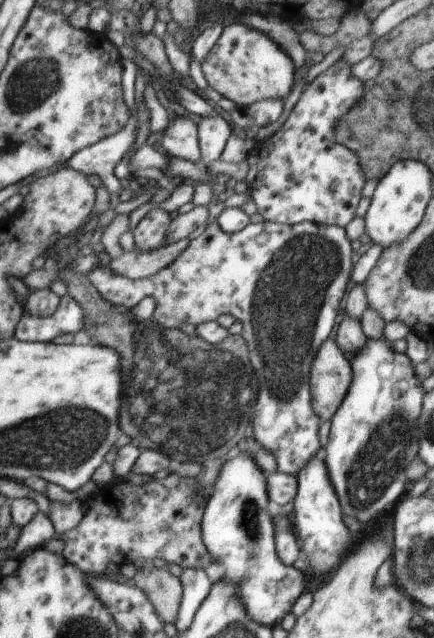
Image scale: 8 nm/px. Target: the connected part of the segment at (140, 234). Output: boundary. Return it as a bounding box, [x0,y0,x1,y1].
[134,207,172,252]

